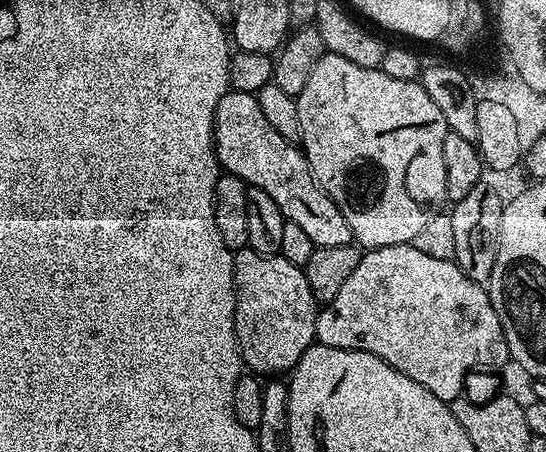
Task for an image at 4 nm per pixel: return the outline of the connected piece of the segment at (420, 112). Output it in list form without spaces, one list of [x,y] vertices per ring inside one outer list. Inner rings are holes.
[[[326,52],[315,63],[307,87],[298,93],[300,148],[309,170],[321,190],[339,207],[353,232],[353,241],[368,251],[392,245],[407,245],[433,216],[442,212],[447,198],[447,167],[443,167],[443,139],[449,134],[447,123],[435,107],[431,95],[423,91],[420,80],[393,79],[381,68],[359,67],[339,55]]]

